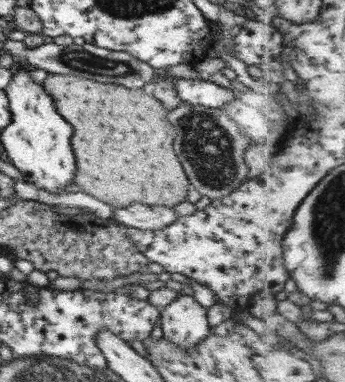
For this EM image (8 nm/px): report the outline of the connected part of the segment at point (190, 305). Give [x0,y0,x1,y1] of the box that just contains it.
[160,293,213,351]

